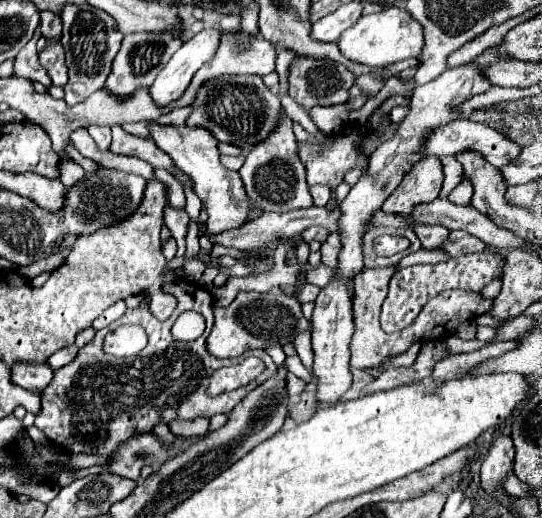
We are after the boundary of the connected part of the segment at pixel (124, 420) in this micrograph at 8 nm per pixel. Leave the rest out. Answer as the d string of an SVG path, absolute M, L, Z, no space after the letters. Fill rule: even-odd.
M178 281L178 283L164 283L172 287L170 293L178 297L178 307L166 321L156 321L154 315L148 311L148 301L136 309L126 309L124 317L108 325L106 329L98 331L96 337L80 349L78 357L54 371L54 379L48 385L48 391L42 393L42 411L36 417L34 425L46 433L46 437L60 449L72 453L110 453L120 441L126 441L134 433L152 431L156 421L168 423L172 419L196 419L196 417L212 417L216 413L230 413L236 403L240 403L252 389L260 383L276 375L278 367L272 357L264 349L248 351L248 355L256 355L266 363L266 371L256 377L252 383L244 385L242 389L228 391L224 395L208 395L208 379L212 371L228 365L236 365L238 359L216 359L206 351L206 337L212 329L214 315L214 299L212 295L194 283ZM184 311L196 311L206 319L206 331L192 343L174 341L170 335L170 327L176 317ZM120 325L140 325L148 333L148 345L136 355L128 359L118 359L106 355L102 349L104 337Z

